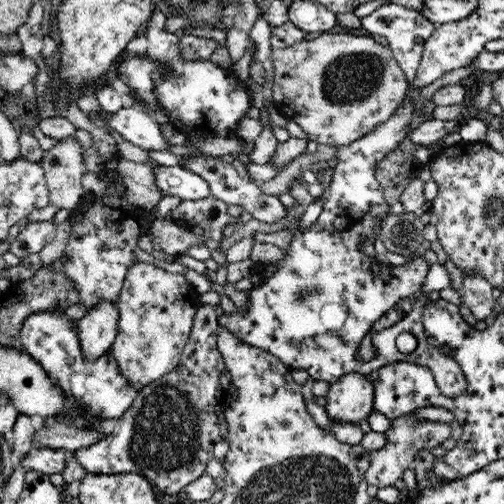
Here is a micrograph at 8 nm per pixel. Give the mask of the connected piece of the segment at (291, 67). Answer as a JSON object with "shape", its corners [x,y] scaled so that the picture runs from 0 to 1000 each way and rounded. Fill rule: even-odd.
{"shape":[[[690,62],[675,67],[631,67],[621,79],[591,83],[573,95],[542,99],[544,129],[542,206],[567,234],[593,246],[613,280],[655,292],[690,292],[714,278],[750,244],[768,240],[798,206],[813,165],[782,117],[772,91],[758,91],[726,71],[700,71]]]}

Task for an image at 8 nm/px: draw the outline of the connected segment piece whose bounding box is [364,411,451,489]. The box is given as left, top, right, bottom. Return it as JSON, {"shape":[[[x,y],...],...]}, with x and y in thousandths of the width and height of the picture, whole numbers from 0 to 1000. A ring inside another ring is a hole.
{"shape":[[[815,819],[798,825],[796,833],[772,831],[774,851],[766,853],[766,881],[758,891],[742,891],[732,895],[734,921],[726,937],[722,937],[730,962],[748,964],[750,970],[766,968],[766,964],[782,962],[784,954],[798,950],[802,933],[817,927],[817,917],[823,905],[835,893],[855,897],[873,897],[873,887],[881,873],[895,867],[895,849],[891,839],[861,837],[861,835],[825,835],[825,819]]]}

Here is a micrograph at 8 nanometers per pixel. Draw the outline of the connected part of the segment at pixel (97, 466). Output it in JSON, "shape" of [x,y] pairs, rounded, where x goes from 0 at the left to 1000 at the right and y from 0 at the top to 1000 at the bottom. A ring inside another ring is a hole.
{"shape":[[[395,607],[353,726],[274,776],[262,806],[234,831],[222,859],[206,863],[190,881],[135,901],[167,927],[171,938],[228,942],[264,937],[290,946],[312,974],[339,984],[361,976],[369,962],[409,938],[409,921],[425,909],[425,885],[438,869],[437,837],[444,833],[448,808],[458,796],[458,742],[431,688],[431,631],[425,607]]]}

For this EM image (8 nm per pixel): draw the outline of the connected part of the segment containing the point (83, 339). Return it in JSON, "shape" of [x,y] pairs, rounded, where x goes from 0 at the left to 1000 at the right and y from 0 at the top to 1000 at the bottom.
{"shape":[[[202,597],[153,637],[159,690],[171,712],[194,712],[220,694],[234,663],[236,629],[230,601]]]}

